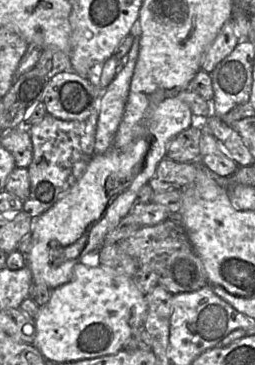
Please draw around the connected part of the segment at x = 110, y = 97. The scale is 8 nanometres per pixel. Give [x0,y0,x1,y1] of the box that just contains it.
[95,18,141,154]

